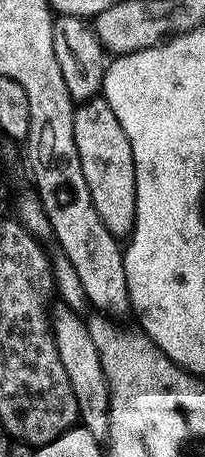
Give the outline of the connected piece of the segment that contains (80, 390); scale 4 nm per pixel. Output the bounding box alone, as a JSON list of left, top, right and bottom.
[50,305,111,441]

